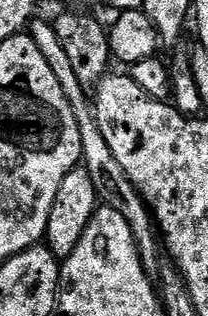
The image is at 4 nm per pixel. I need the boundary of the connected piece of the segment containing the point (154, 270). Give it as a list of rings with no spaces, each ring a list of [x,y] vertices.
[[[49,20],[36,22],[32,23],[31,37],[35,40],[39,52],[43,52],[43,60],[47,60],[51,72],[55,72],[55,80],[59,80],[59,84],[63,88],[63,96],[67,96],[67,104],[71,104],[71,112],[75,112],[75,120],[79,124],[83,168],[89,173],[89,179],[95,188],[98,199],[115,212],[119,212],[119,216],[123,216],[123,220],[127,220],[137,241],[137,251],[141,257],[143,272],[150,280],[160,279],[163,259],[157,252],[159,242],[155,237],[155,219],[150,207],[145,205],[145,199],[131,184],[127,172],[123,172],[119,160],[115,160],[115,152],[111,152],[111,148],[107,148],[107,140],[103,140],[103,132],[99,132],[94,103],[91,101],[90,95],[89,98],[85,95],[88,94],[86,86],[79,84],[79,76],[75,76],[75,68],[71,68],[71,59],[67,57],[63,44],[59,44],[59,36],[55,32],[53,22]]]

